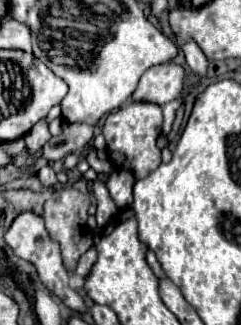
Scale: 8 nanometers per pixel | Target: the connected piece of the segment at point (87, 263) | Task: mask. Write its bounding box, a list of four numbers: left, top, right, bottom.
[76,249,96,279]

